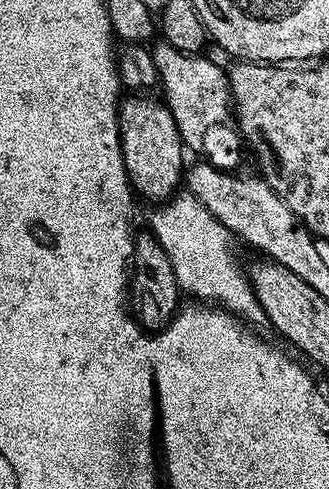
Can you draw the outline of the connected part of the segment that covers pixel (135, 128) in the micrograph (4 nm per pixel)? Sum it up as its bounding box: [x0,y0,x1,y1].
[118,95,184,179]

